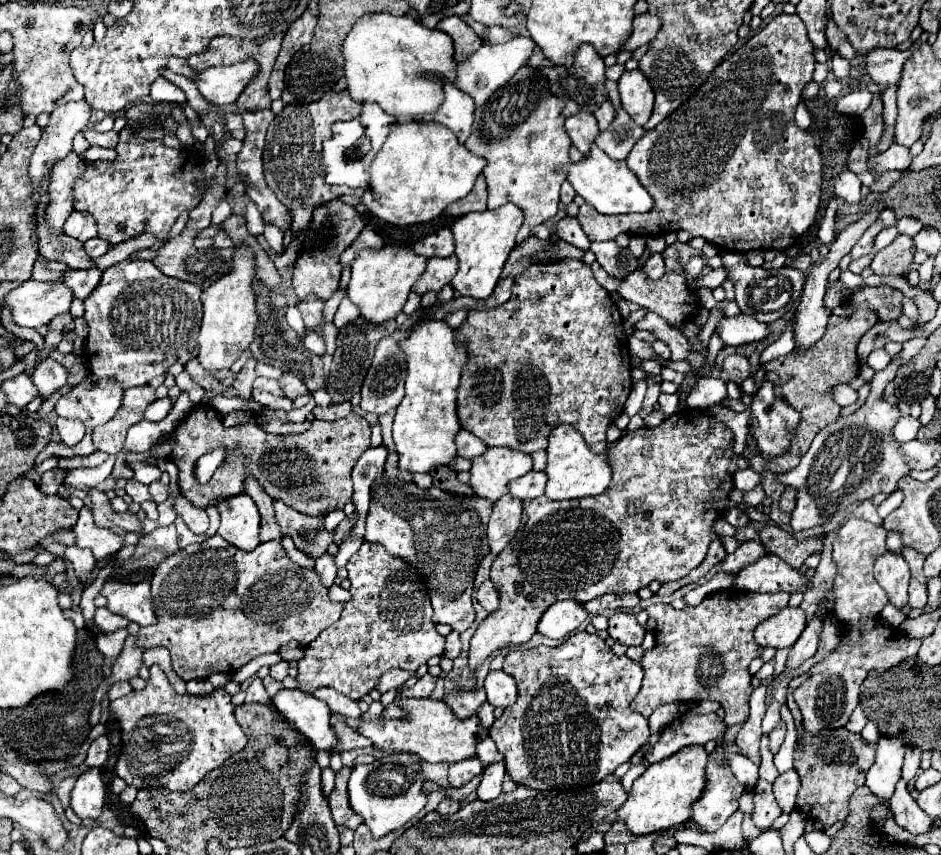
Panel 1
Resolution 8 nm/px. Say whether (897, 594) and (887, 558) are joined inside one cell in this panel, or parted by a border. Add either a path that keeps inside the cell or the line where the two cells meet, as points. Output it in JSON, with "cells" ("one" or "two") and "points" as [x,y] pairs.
{"cells":"one","points":[[885,576]]}

